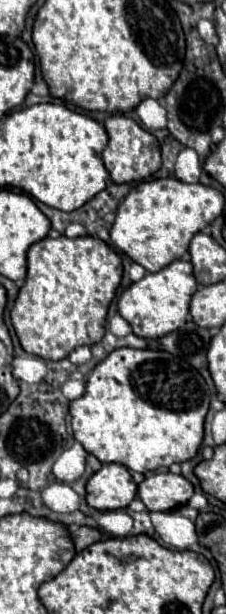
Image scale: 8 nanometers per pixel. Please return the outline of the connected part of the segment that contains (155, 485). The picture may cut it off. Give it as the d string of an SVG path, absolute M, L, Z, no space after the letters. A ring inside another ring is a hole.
M170 471L150 473L138 485L138 497L148 511L172 511L186 505L192 495L194 485L186 477L174 475Z

